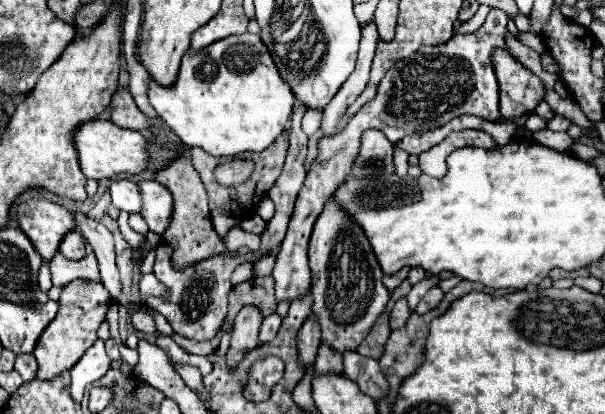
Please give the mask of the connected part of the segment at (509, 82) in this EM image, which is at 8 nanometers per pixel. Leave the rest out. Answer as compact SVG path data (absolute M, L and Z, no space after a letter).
M496 50L492 62L500 82L500 116L516 118L532 114L546 94L542 80L514 60L506 50Z

